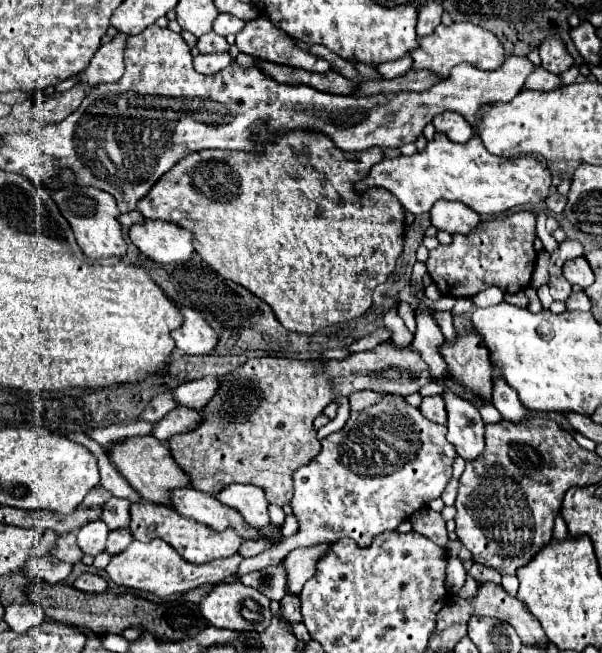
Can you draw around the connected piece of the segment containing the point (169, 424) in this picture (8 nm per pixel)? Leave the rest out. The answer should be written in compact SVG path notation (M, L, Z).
M178 406L172 412L168 412L160 422L156 422L152 436L158 438L160 442L166 442L174 434L184 434L184 432L194 430L194 426L198 426L198 422L202 422L200 412L190 410L186 406Z

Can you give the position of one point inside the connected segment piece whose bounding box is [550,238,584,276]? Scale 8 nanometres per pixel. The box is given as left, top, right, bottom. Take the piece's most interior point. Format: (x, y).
(568, 249)

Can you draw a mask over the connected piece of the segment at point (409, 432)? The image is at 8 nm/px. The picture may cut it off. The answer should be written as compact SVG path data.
M388 394L378 404L362 412L350 412L350 416L352 418L342 430L322 440L322 452L318 458L294 472L294 498L290 506L298 520L298 532L292 538L282 540L282 546L268 548L254 558L246 558L236 573L239 579L252 570L276 566L276 562L282 562L284 556L294 548L332 544L340 538L352 538L358 546L370 546L374 536L396 530L398 524L410 518L416 510L426 508L432 500L442 496L452 478L452 464L456 458L454 446L446 440L446 426L426 420L418 408L394 394Z

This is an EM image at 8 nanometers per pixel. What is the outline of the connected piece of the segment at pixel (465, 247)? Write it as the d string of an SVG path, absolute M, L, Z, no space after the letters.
M514 212L506 218L484 220L470 234L454 234L452 244L438 246L426 262L432 282L444 296L472 298L488 286L498 286L504 294L516 294L530 286L536 264L534 252L536 216L532 212Z

